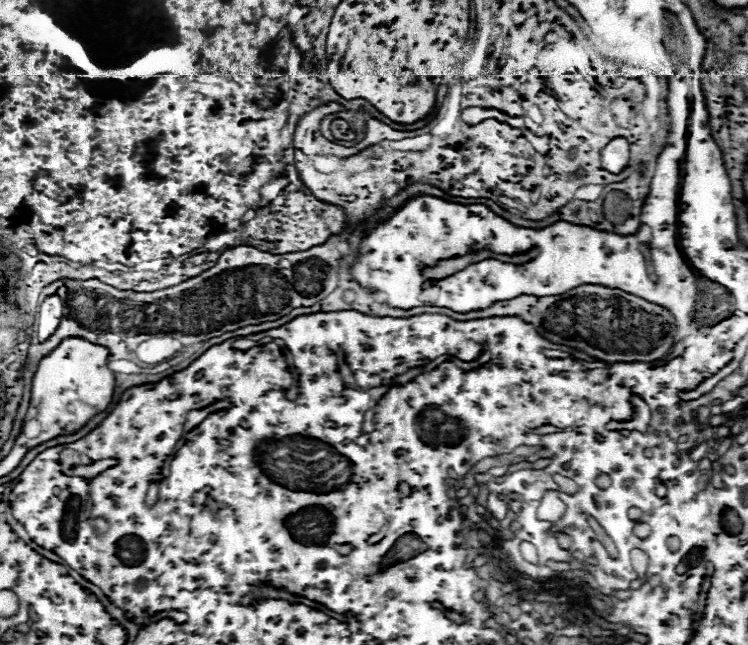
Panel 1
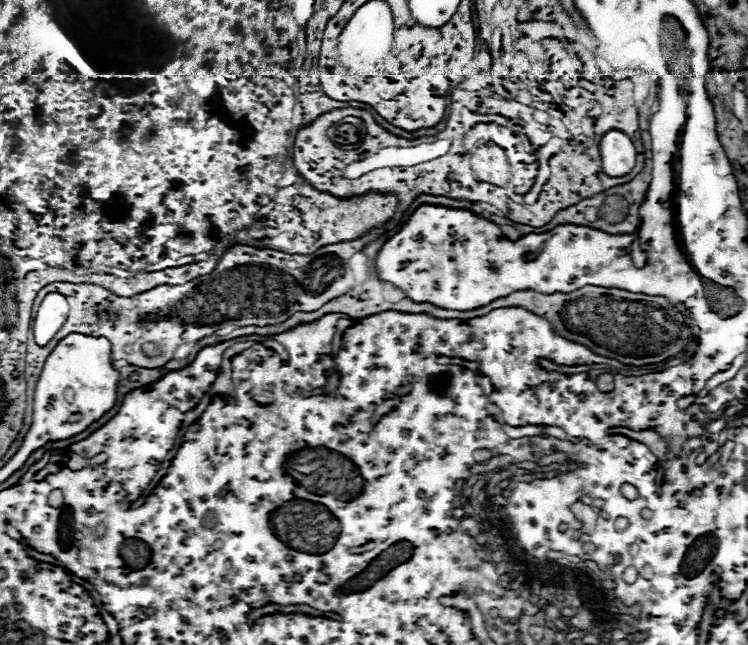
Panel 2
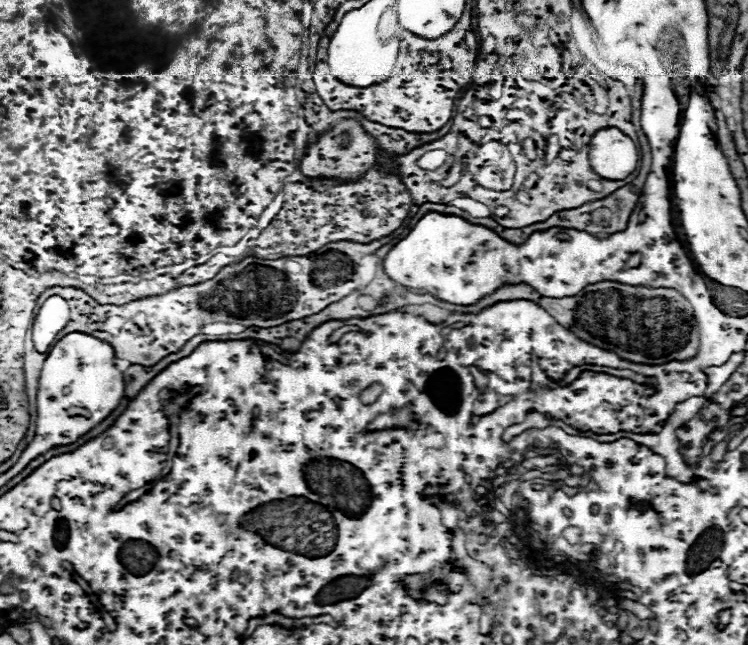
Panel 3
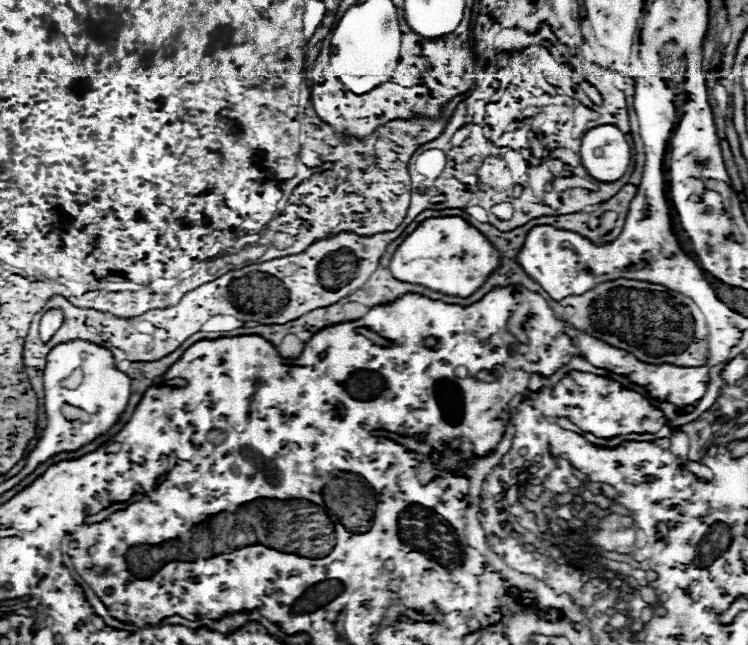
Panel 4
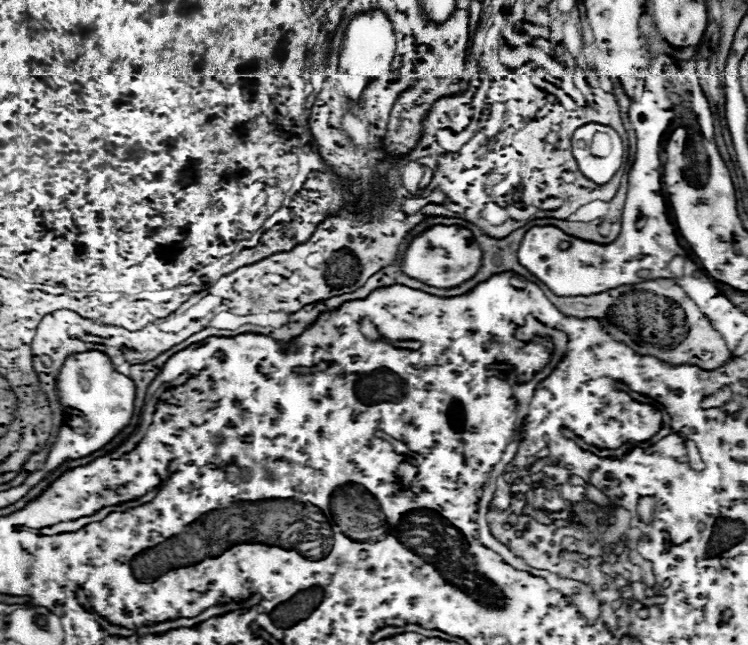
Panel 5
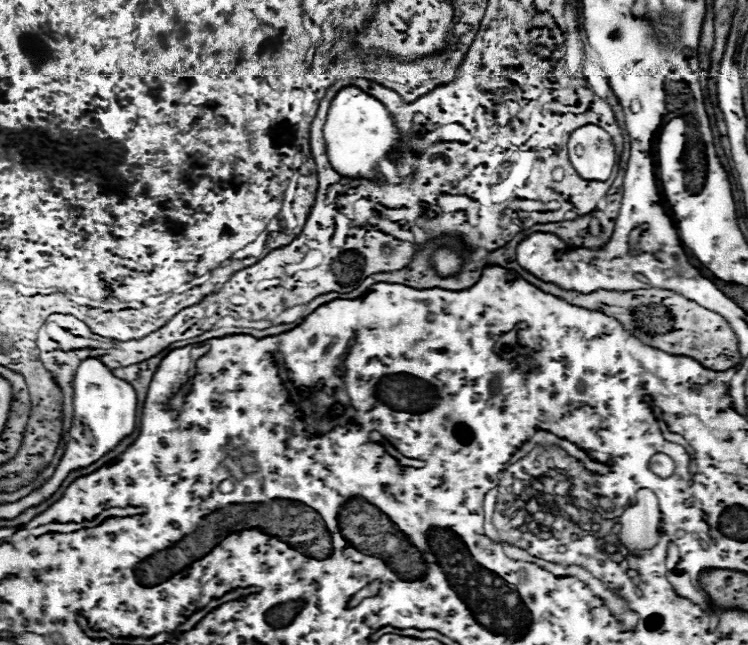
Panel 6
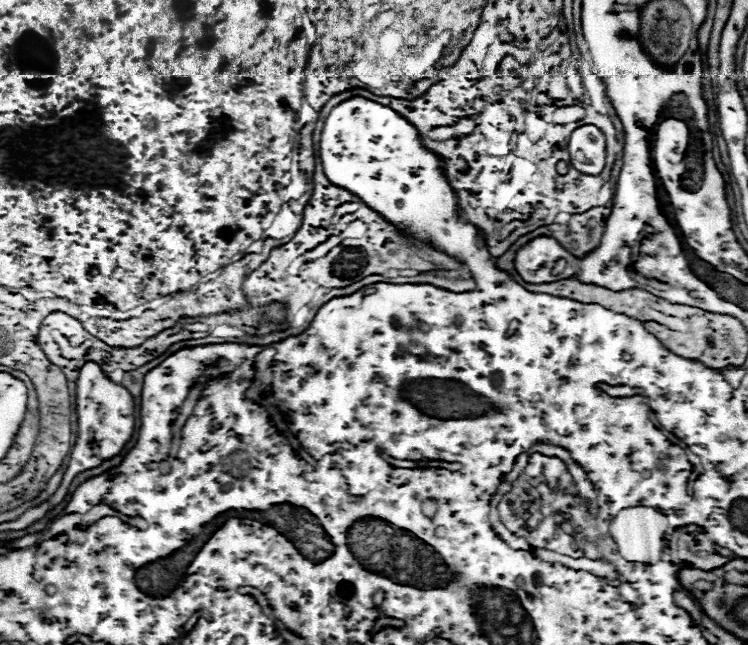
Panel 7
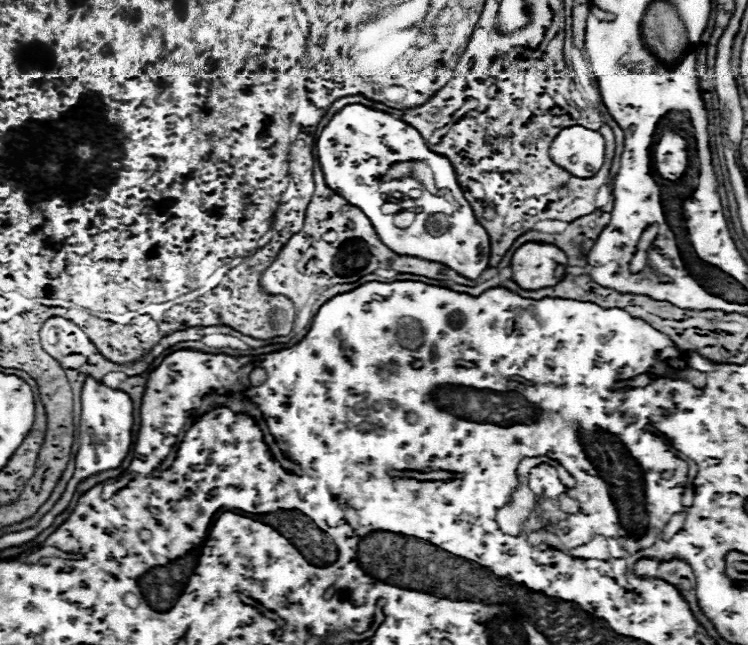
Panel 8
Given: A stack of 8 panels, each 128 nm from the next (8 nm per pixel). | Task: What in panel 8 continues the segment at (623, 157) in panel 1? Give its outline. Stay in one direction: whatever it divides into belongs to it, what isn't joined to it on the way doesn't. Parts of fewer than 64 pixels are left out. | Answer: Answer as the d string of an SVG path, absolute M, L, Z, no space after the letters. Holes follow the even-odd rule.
M584 126L564 128L548 150L554 164L576 178L592 178L604 164L604 138Z

